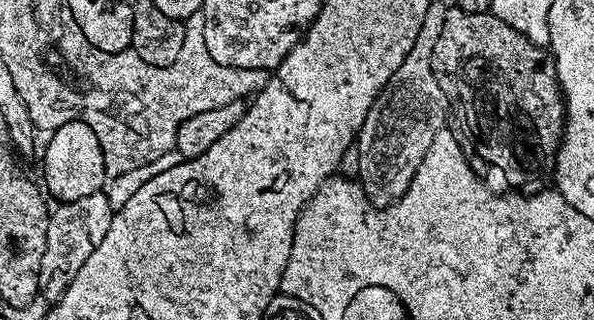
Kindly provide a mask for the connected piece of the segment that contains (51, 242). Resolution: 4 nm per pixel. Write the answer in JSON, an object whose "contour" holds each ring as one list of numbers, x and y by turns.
{"contour":[[105,191,88,194,88,198,76,198,57,205,50,214,48,222,48,242,44,246,44,258,40,262,40,278,38,290,47,302,61,300,64,290,80,274,80,266,88,262,88,254,104,242,104,234,108,234,108,226,112,222,115,211,109,205]]}

